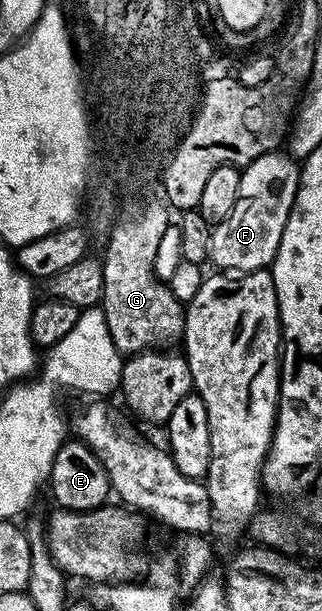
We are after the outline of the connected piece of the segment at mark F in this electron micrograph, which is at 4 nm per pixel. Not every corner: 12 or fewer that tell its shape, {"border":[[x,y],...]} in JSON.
{"border":[[286,151],[241,170],[232,215],[210,230],[209,264],[273,266],[296,199]]}

